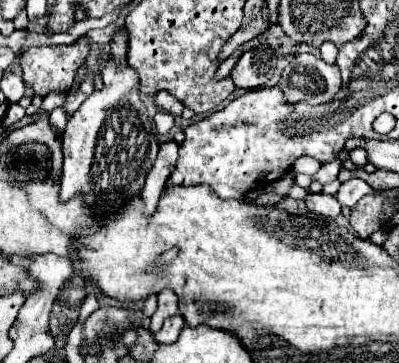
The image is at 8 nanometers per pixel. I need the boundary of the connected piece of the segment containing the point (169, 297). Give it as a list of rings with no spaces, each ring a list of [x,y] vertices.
[[[162,290],[158,294],[158,308],[154,312],[154,316],[150,318],[150,330],[158,332],[162,328],[162,322],[170,316],[178,314],[178,296],[172,290]]]

